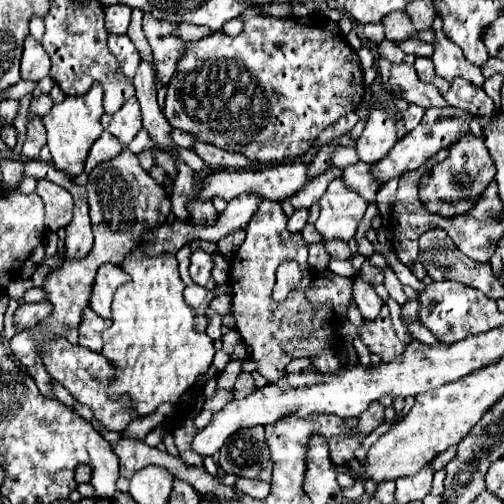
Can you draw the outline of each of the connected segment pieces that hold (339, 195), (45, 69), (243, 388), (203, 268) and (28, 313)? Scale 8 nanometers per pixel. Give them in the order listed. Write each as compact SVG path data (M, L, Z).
M335 178L327 186L319 206L321 214L315 222L315 228L323 234L325 240L339 238L345 242L355 236L357 226L367 210L367 202L359 194L347 190L341 178Z
M27 36L21 58L21 78L39 82L45 76L49 76L49 56L41 42L37 42L33 36Z
M243 372L237 382L235 382L235 398L241 398L241 396L247 396L249 392L249 384L251 384L251 374Z
M195 250L191 254L191 264L189 264L191 278L199 286L213 290L215 288L215 280L211 276L211 270L213 270L213 258L211 258L211 254L207 254L205 250Z
M41 300L41 302L31 302L31 304L21 304L15 312L15 322L17 328L33 328L35 324L39 324L41 320L45 320L45 316L49 316L49 312L53 312L53 306L49 304L49 300Z

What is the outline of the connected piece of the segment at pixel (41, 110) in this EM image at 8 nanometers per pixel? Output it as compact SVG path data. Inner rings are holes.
M41 94L39 98L33 98L31 102L31 112L35 112L37 116L45 116L53 106L53 100L49 94Z

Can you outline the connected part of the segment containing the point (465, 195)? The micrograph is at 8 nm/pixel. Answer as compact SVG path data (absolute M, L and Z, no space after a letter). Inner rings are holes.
M469 134L457 140L453 148L449 148L449 156L443 162L435 164L421 176L419 196L429 212L453 218L473 208L473 204L479 200L479 196L483 196L485 188L493 182L493 178L495 178L495 166L483 144L483 138L475 138L473 134ZM463 202L467 206L463 206Z

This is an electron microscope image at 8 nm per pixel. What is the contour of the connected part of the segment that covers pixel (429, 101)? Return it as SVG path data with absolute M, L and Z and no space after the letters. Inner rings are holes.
M395 64L391 70L391 88L393 96L405 98L411 104L417 104L421 108L445 108L445 98L439 94L439 90L433 84L425 84L417 78L417 72L413 66L407 64Z

